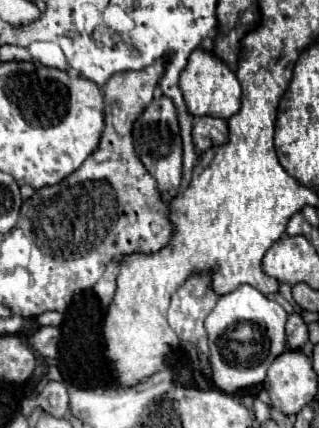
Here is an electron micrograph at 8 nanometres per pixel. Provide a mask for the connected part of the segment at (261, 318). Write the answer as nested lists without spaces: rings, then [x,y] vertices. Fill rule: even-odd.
[[[245,284],[221,296],[205,320],[215,386],[227,394],[259,386],[265,380],[273,358],[285,352],[285,320],[287,312],[253,286]],[[243,324],[249,324],[251,330],[245,332]]]

